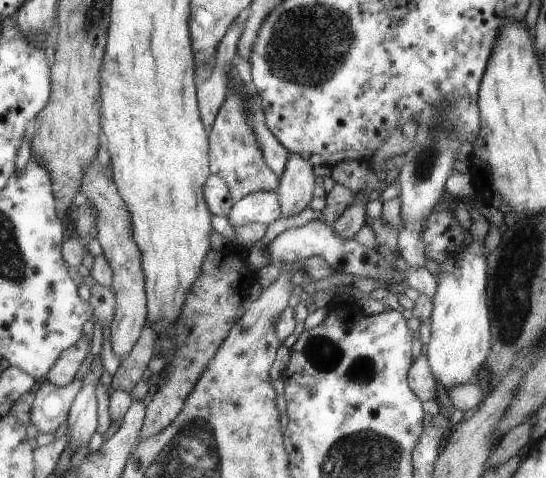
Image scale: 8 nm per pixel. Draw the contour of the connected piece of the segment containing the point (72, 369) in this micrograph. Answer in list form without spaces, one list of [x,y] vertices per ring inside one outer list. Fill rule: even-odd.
[[[86,334],[83,335],[82,341],[59,359],[55,367],[46,375],[46,379],[59,387],[67,387],[69,383],[73,383],[91,353],[92,339],[93,336],[88,338]]]

